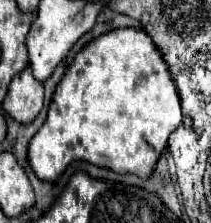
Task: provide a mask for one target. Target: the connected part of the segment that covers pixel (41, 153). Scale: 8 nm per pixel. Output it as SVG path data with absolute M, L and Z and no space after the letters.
M116 28L76 54L54 92L46 122L30 140L28 160L36 176L48 182L54 182L74 160L86 160L118 174L148 178L180 120L182 108L174 80L150 36L140 28Z

